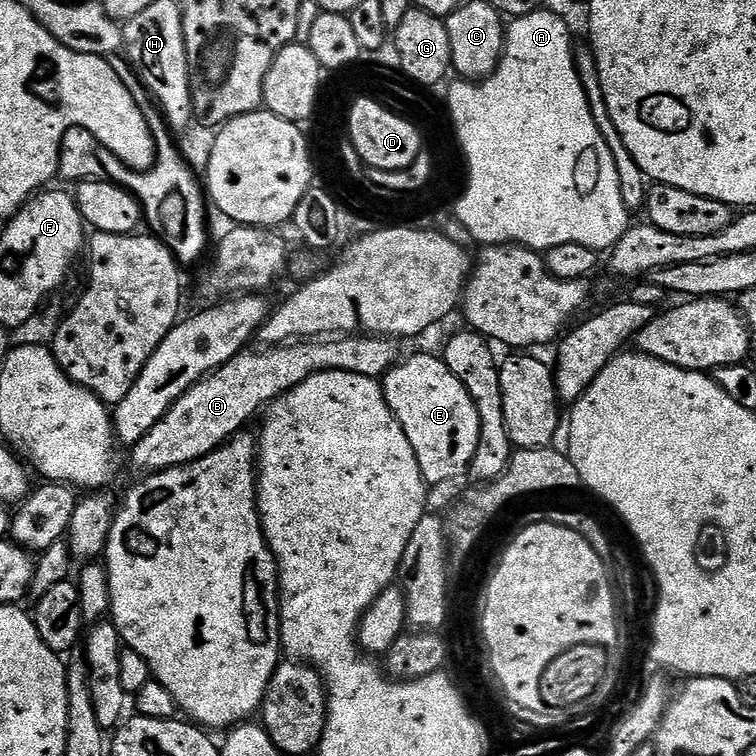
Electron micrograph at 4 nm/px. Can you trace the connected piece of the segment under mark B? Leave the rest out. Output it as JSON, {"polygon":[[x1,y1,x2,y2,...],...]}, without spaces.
{"polygon":[[348,334,343,338,332,338,327,342,293,342,287,346,272,346,267,350,260,350,264,352,252,352,253,350,245,350,240,352,234,359,230,362,226,362,220,369,216,372,211,372,208,376,204,377,196,383,195,386,182,398,174,404,167,414,162,417,158,423,154,426,154,430,150,430,150,434,146,434,140,439,137,444,131,445,130,452,132,452,132,464,134,467,140,471,140,474,155,474,157,472,165,472,167,468,177,468,183,464,193,464,196,460,200,460,204,456,208,456,214,451,214,449,220,447,221,444,227,444,233,436,237,435,241,431,240,428,260,407,263,409,265,406,271,405,279,396,283,396,285,392,288,392,294,386,298,386,306,378,310,378,315,372,331,372,332,370,342,370,343,372,353,372,354,374,362,374,363,376,375,376,377,378,383,377,384,373,388,371,389,368,393,367,397,363,398,357,396,357,396,348,391,339,381,338,378,336,365,336,363,334]]}

